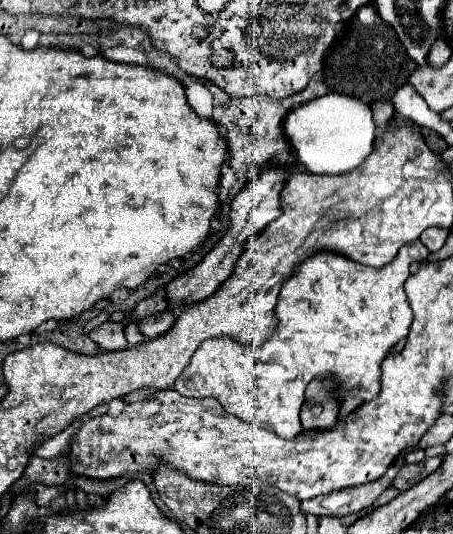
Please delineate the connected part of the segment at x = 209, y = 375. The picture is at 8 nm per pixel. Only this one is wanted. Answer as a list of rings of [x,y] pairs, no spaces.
[[[422,241],[404,245],[396,259],[382,269],[358,265],[336,253],[312,255],[282,287],[276,303],[278,329],[274,337],[270,337],[260,349],[238,345],[238,341],[228,337],[204,341],[192,355],[190,365],[178,377],[174,389],[184,397],[214,397],[228,413],[260,429],[274,431],[282,439],[294,439],[302,433],[300,409],[306,401],[306,387],[312,379],[326,377],[336,381],[334,397],[338,401],[348,397],[360,397],[362,401],[376,399],[380,393],[380,363],[386,359],[388,351],[408,335],[412,325],[412,309],[406,293],[402,291],[404,281],[410,275],[410,265],[420,263],[426,257],[428,249],[422,245]]]

